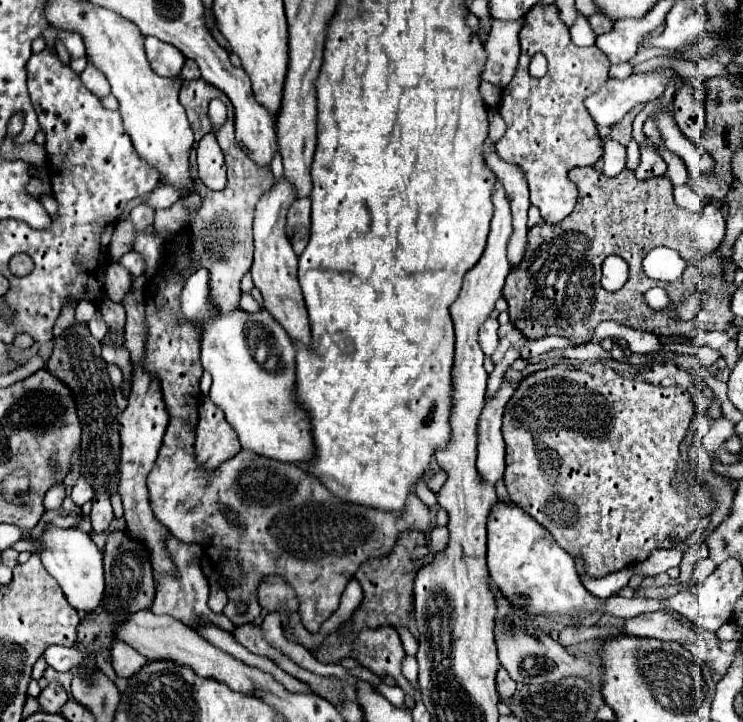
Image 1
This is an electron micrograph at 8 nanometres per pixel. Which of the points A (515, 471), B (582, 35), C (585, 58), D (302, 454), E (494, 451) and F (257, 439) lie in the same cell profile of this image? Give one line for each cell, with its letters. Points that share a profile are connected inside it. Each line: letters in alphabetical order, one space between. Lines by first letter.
A
B
C
D F
E

